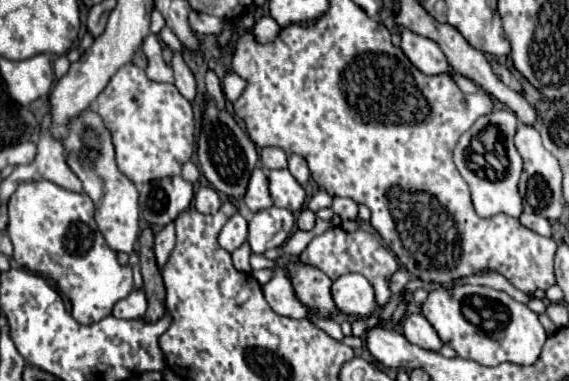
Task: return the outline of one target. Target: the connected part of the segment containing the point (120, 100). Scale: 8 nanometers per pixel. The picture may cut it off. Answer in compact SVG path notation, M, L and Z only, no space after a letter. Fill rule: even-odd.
M135 64L121 66L105 90L97 96L97 114L113 134L119 170L133 182L143 184L165 176L179 176L181 166L193 154L193 110L175 84L159 84L147 78Z

